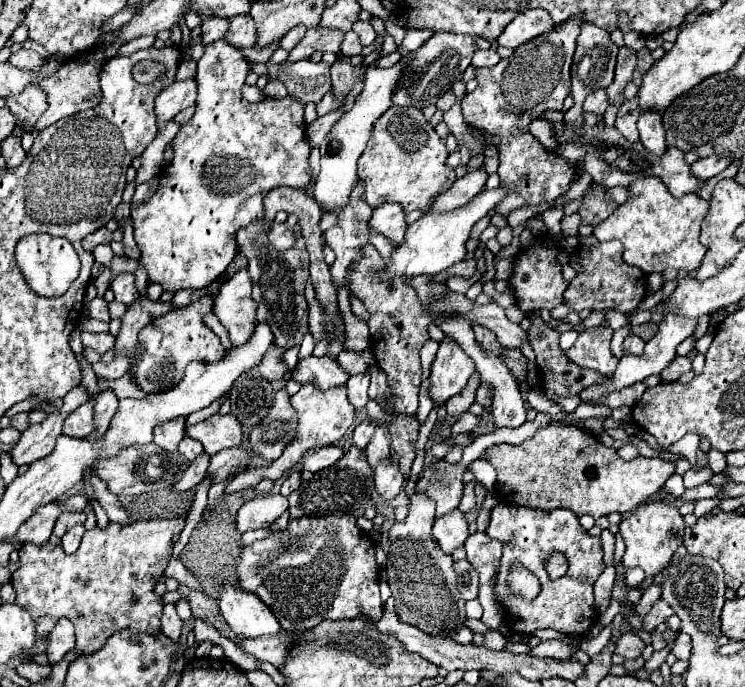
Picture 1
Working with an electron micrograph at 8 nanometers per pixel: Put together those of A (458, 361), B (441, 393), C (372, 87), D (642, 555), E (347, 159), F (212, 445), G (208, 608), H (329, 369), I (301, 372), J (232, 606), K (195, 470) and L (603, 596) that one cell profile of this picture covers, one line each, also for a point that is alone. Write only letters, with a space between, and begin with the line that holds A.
A B
C E
D
F
G
H I
J
K
L

